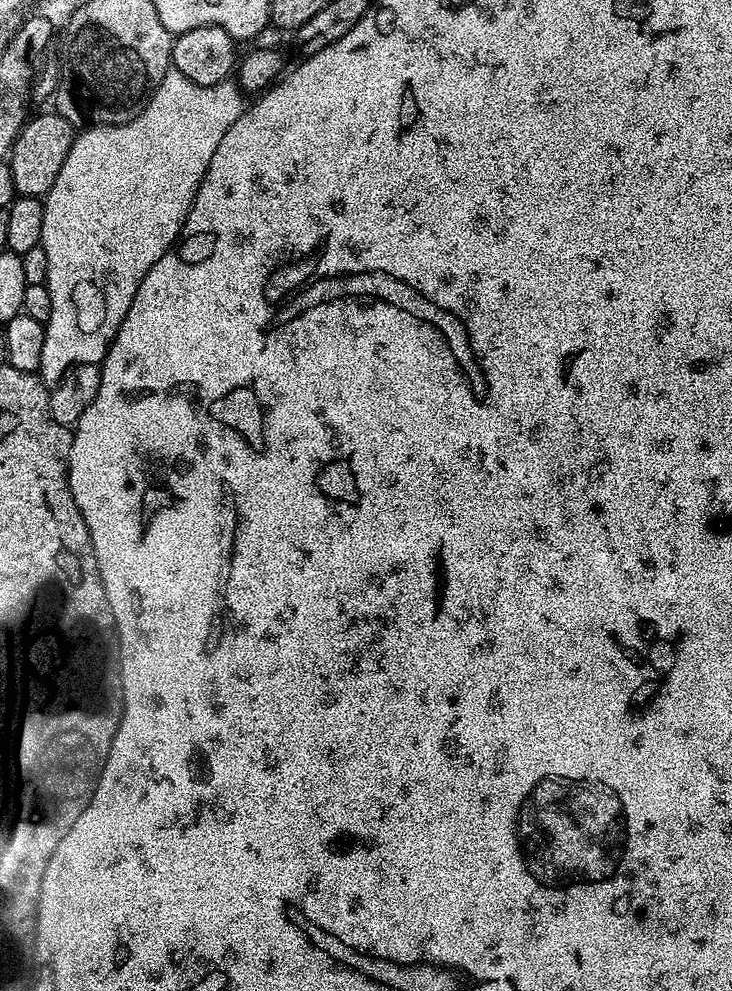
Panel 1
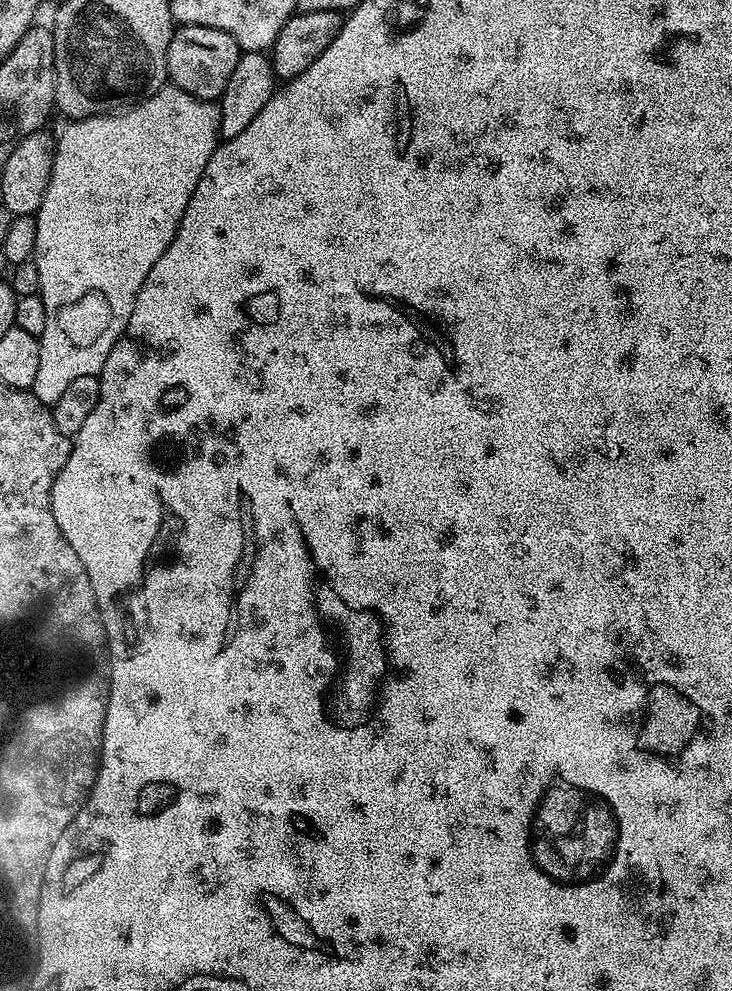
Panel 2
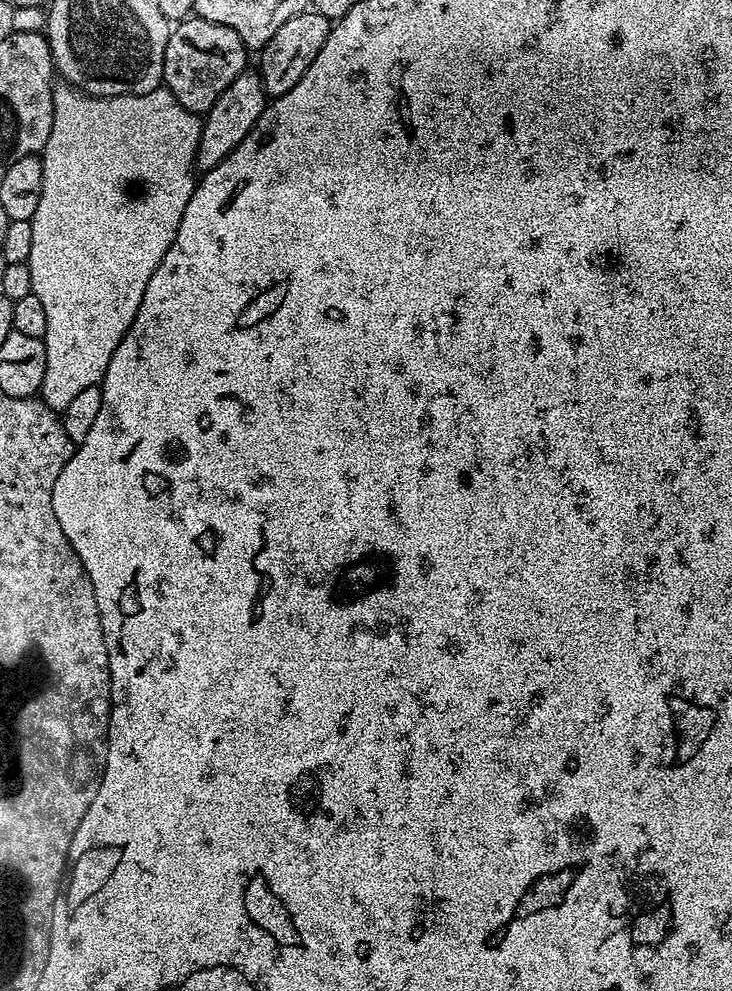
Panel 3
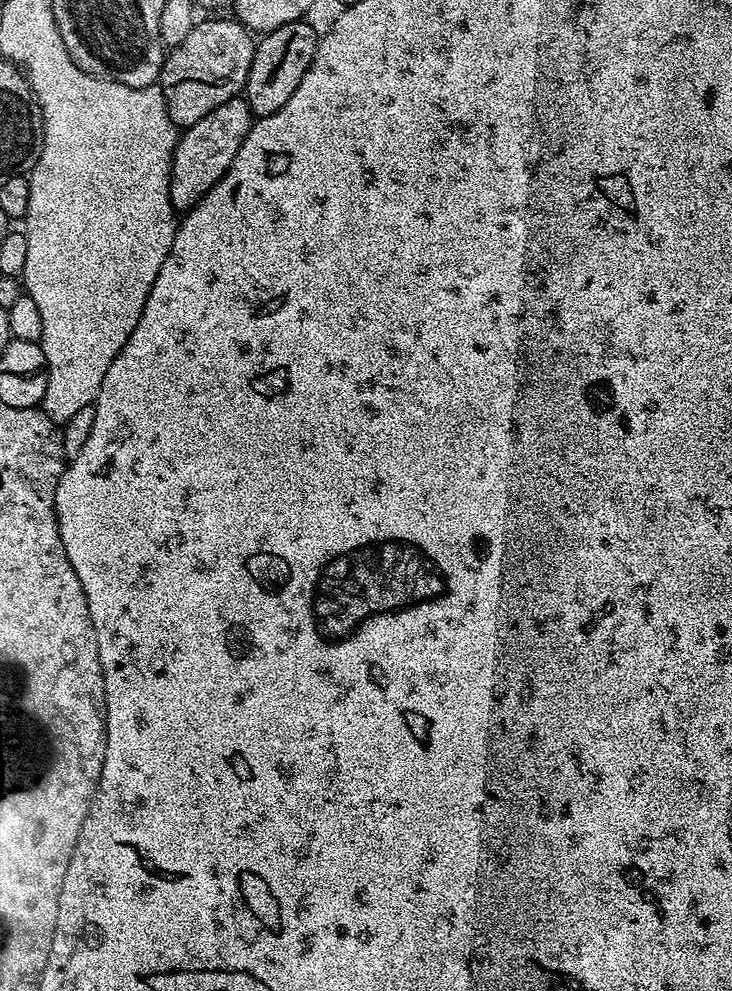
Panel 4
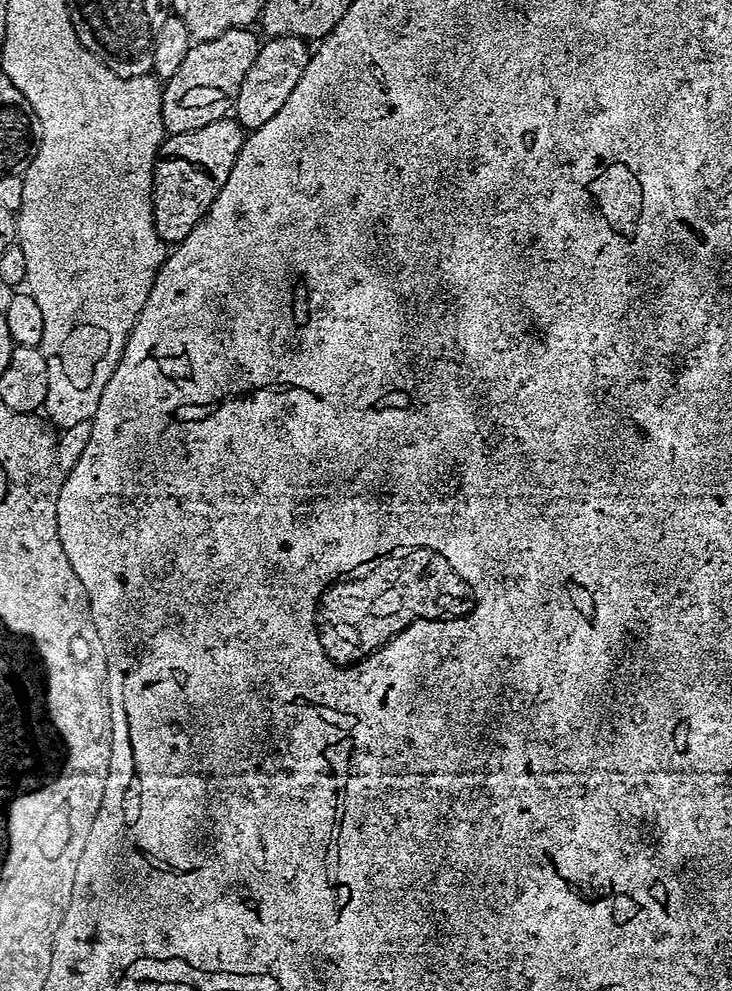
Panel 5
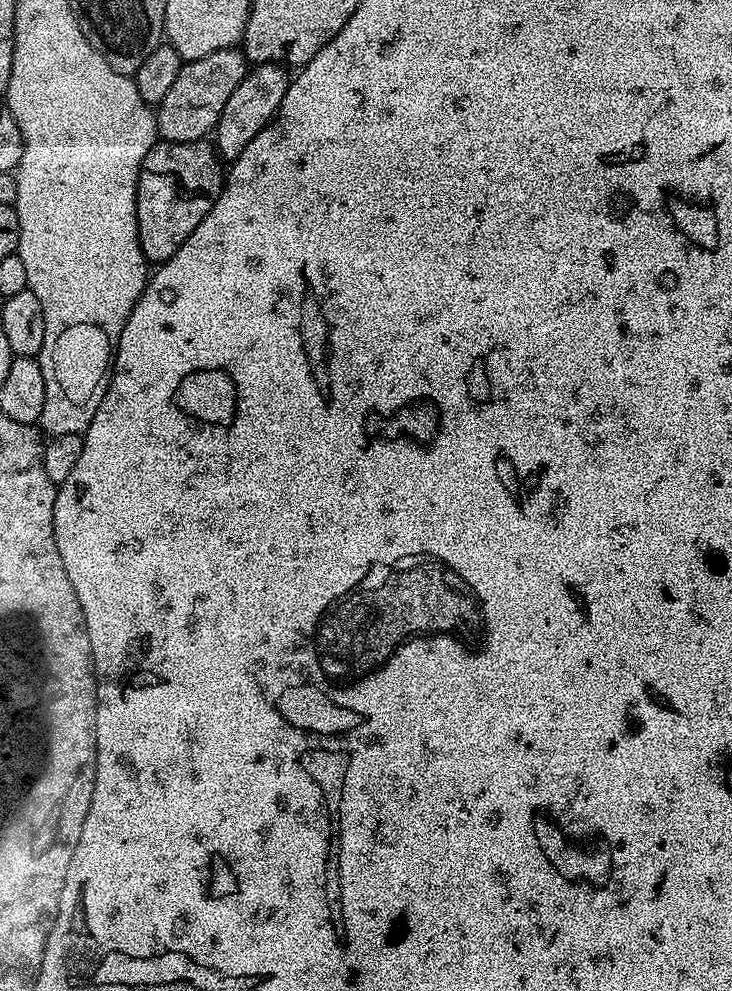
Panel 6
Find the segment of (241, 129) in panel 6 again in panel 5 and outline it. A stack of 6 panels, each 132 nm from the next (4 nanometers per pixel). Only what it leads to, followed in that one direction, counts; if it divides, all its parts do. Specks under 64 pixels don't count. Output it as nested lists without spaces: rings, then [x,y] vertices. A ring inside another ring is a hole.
[[[273,36],[265,39],[258,50],[258,58],[254,58],[250,70],[246,70],[246,78],[242,78],[234,119],[245,130],[262,126],[262,122],[270,122],[270,118],[274,118],[274,114],[286,106],[286,98],[290,98],[294,86],[298,86],[298,78],[302,78],[302,70],[306,70],[309,55],[309,45],[301,36]]]

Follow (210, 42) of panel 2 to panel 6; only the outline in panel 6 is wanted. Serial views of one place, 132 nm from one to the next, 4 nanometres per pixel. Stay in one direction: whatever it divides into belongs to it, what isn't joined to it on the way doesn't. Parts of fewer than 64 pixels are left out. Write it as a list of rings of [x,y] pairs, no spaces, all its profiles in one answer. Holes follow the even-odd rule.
[[[239,47],[214,50],[214,54],[206,54],[206,58],[187,61],[178,78],[174,78],[174,86],[170,86],[166,98],[162,98],[155,109],[159,139],[170,144],[205,139],[215,129],[222,106],[230,102],[230,94],[238,90],[238,82],[242,82],[249,67]]]

